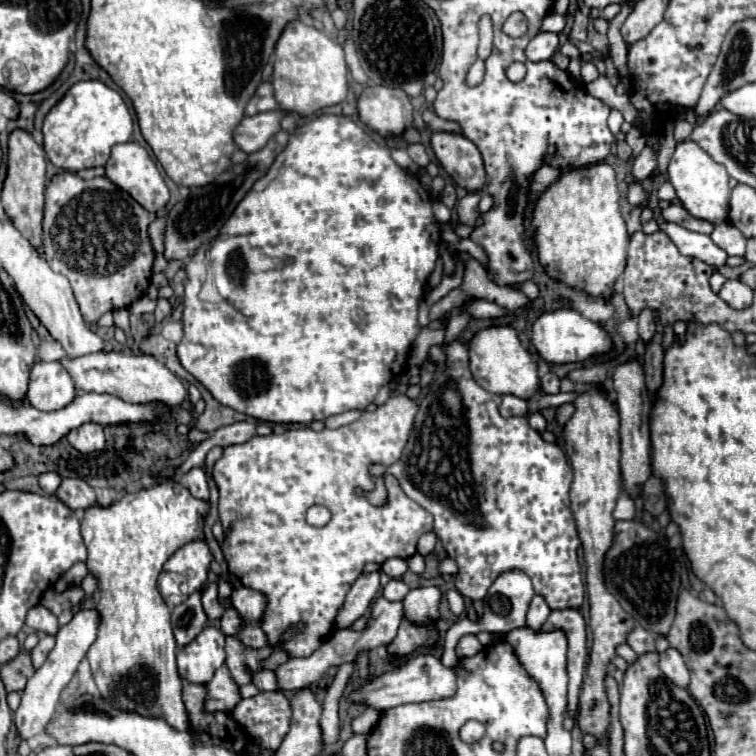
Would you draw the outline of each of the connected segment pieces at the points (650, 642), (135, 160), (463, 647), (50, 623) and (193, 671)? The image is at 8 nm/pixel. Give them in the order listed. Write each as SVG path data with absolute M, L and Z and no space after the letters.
M635 626L629 634L627 634L627 644L639 654L639 652L649 652L655 650L655 638L651 632L647 632L645 628Z
M135 142L115 144L115 148L111 148L111 156L105 164L105 178L109 178L113 184L117 184L127 194L131 194L149 212L161 210L169 200L169 190L167 190L164 176L158 168L156 160L145 147L135 144Z
M463 636L459 642L457 642L457 656L463 658L463 656L473 656L475 652L479 652L483 648L483 644L477 640L477 636Z
M35 606L35 608L31 608L31 612L27 612L25 624L27 624L29 628L33 628L35 632L39 632L39 634L55 636L55 634L59 632L57 618L55 618L45 606Z
M207 626L187 648L177 652L177 668L185 680L203 684L225 664L225 658L225 634L219 628Z

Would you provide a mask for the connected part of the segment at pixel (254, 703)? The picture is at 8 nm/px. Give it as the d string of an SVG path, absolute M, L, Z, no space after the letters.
M279 690L259 692L253 698L241 700L231 710L231 716L255 744L277 750L291 722L289 698Z

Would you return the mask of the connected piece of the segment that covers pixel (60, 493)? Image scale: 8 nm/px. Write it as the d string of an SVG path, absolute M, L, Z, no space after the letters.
M65 478L63 482L61 482L61 486L57 488L57 492L55 492L55 496L65 504L65 506L69 506L71 510L77 510L77 508L89 508L91 504L95 504L95 492L93 492L93 488L87 484L87 482L83 482L83 480L79 480L79 478Z

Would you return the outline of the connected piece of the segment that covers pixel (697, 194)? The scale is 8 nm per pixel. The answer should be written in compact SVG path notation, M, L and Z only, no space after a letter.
M685 140L681 144L677 144L675 154L671 156L669 162L669 182L673 184L677 198L681 200L681 206L695 218L707 220L711 224L719 224L725 222L729 216L729 196L731 196L731 188L729 188L729 176L725 172L723 166L719 166L717 162L713 162L713 158L699 148L693 140Z

